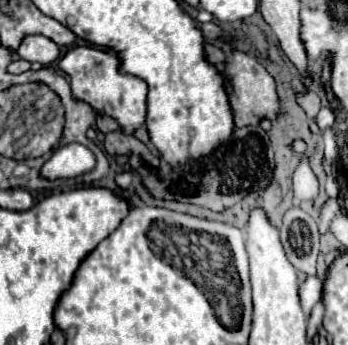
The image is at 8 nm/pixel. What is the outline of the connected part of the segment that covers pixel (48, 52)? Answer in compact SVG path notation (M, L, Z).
M30 35L18 47L18 55L30 63L50 65L60 57L60 47L44 35Z

